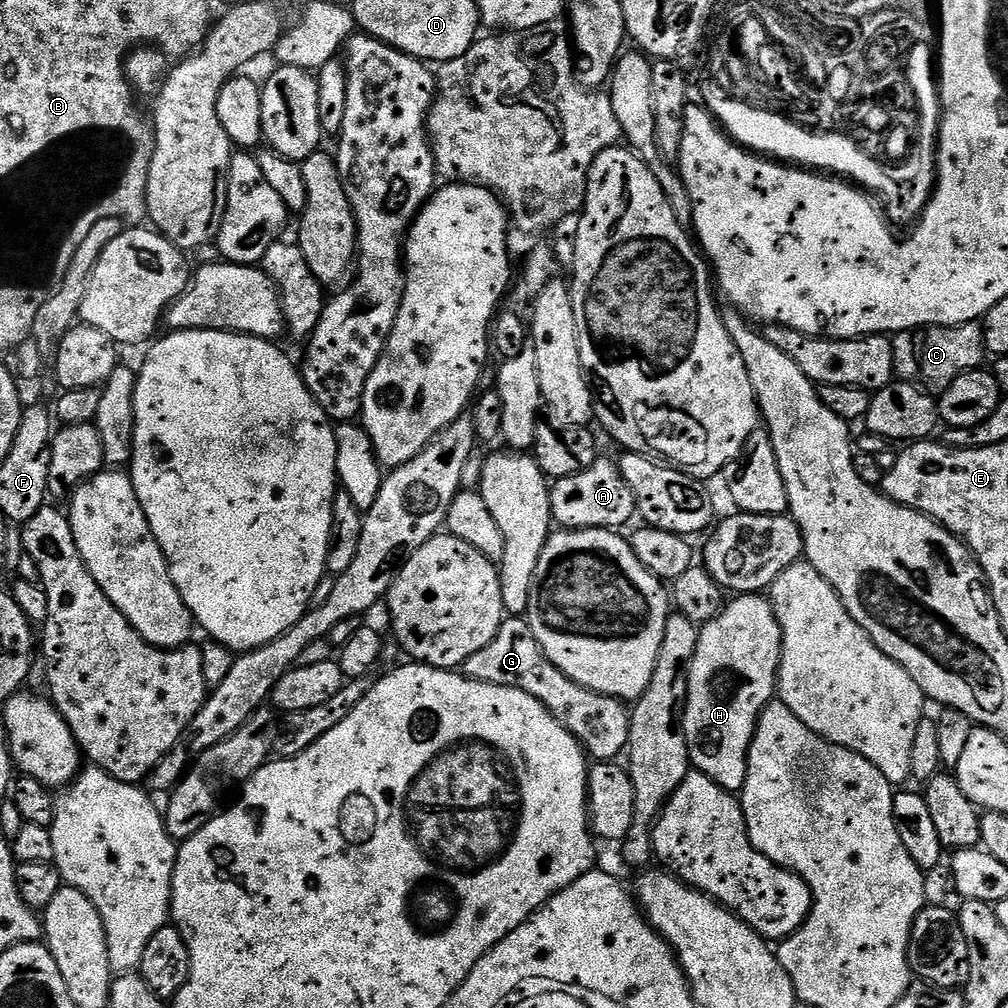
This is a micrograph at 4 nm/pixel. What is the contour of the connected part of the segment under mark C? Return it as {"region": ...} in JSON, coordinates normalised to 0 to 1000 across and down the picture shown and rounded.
{"region":[[[971,320],[947,321],[945,325],[922,323],[906,329],[894,329],[884,334],[889,349],[888,372],[918,386],[936,387],[946,380],[955,369],[971,366],[978,354],[976,327]]]}

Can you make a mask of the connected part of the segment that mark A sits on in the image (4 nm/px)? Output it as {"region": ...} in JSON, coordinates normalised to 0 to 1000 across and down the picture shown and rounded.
{"region":[[[593,454],[584,464],[578,464],[573,470],[555,473],[546,484],[546,502],[548,503],[549,517],[557,525],[562,524],[605,524],[608,526],[618,525],[618,520],[623,520],[632,511],[631,495],[621,482],[621,474],[617,474],[614,459],[610,455],[599,456]]]}

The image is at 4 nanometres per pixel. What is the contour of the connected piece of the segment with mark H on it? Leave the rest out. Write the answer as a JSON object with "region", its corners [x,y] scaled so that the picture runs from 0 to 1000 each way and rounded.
{"region":[[[734,589],[723,594],[713,611],[694,623],[692,645],[683,670],[683,695],[679,701],[679,731],[683,733],[686,761],[703,770],[712,781],[733,787],[742,767],[742,745],[750,727],[756,704],[767,697],[772,687],[776,625],[766,604],[765,594],[758,589]]]}

